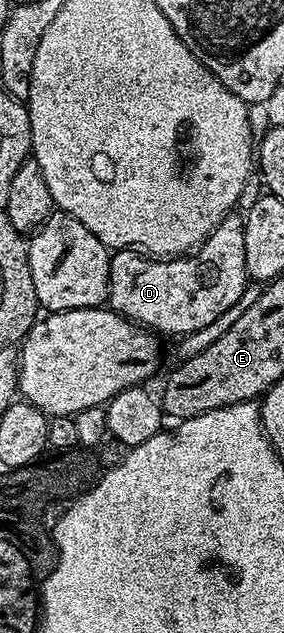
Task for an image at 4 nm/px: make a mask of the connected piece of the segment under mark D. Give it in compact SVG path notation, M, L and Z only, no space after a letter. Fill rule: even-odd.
M227 216L201 246L185 256L147 256L134 248L117 251L110 259L109 309L122 314L129 322L137 322L139 326L162 336L183 336L207 327L212 320L232 308L248 287L244 260L244 222L241 217L234 217Z

